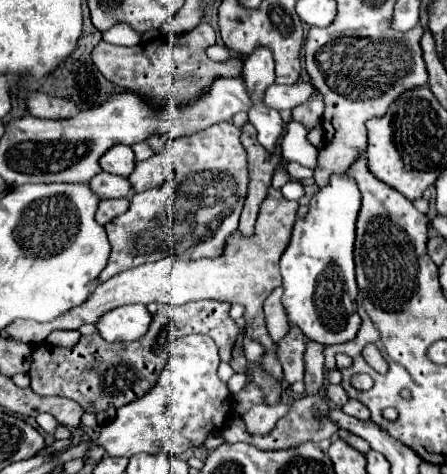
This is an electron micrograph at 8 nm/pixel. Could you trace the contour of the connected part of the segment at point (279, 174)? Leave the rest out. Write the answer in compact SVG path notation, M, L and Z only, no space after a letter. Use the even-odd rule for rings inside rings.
M283 160L282 166L277 166L274 171L274 175L272 178L272 187L276 189L280 189L284 184L291 181L291 177L286 170L286 166L288 162Z

